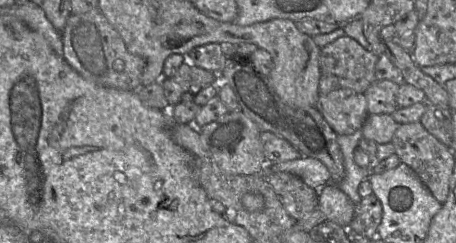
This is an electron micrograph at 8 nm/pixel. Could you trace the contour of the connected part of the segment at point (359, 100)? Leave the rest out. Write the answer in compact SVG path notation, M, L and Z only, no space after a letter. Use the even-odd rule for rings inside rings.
M343 88L320 95L315 108L337 135L360 130L369 115L365 96Z

